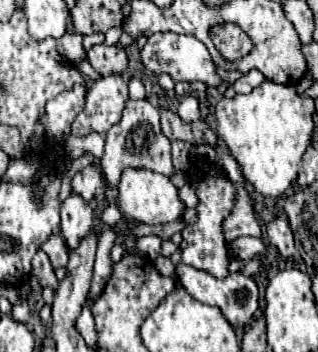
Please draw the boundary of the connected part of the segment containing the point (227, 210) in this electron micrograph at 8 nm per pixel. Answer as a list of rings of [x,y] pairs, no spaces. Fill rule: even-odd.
[[[205,176],[197,184],[197,196],[199,196],[199,206],[197,206],[199,220],[193,226],[185,226],[185,230],[183,230],[183,240],[185,240],[187,248],[181,250],[181,256],[183,256],[181,260],[183,260],[183,264],[189,264],[191,268],[201,268],[201,270],[209,272],[211,276],[225,278],[229,274],[227,272],[229,256],[227,256],[227,242],[223,238],[221,222],[231,214],[231,208],[235,204],[235,188],[225,178]]]

